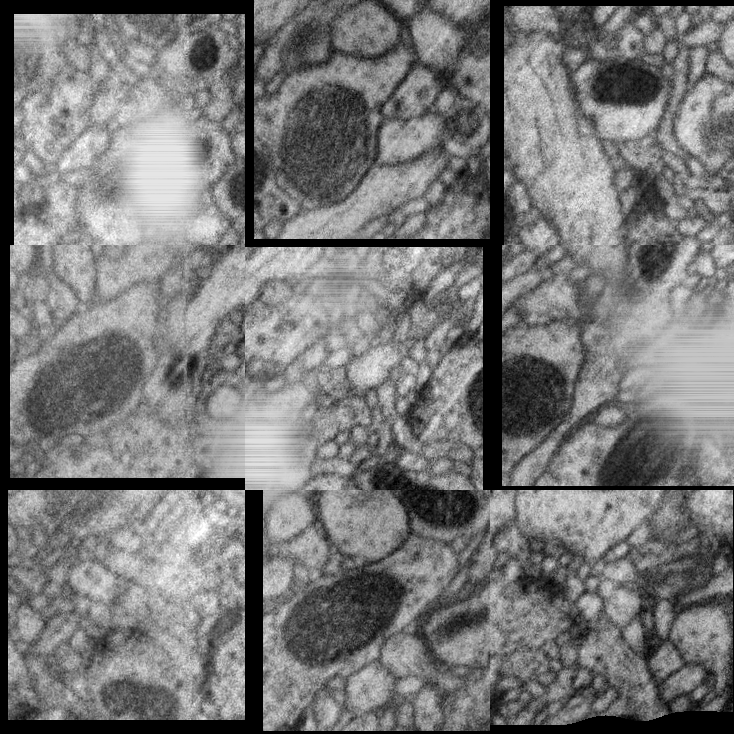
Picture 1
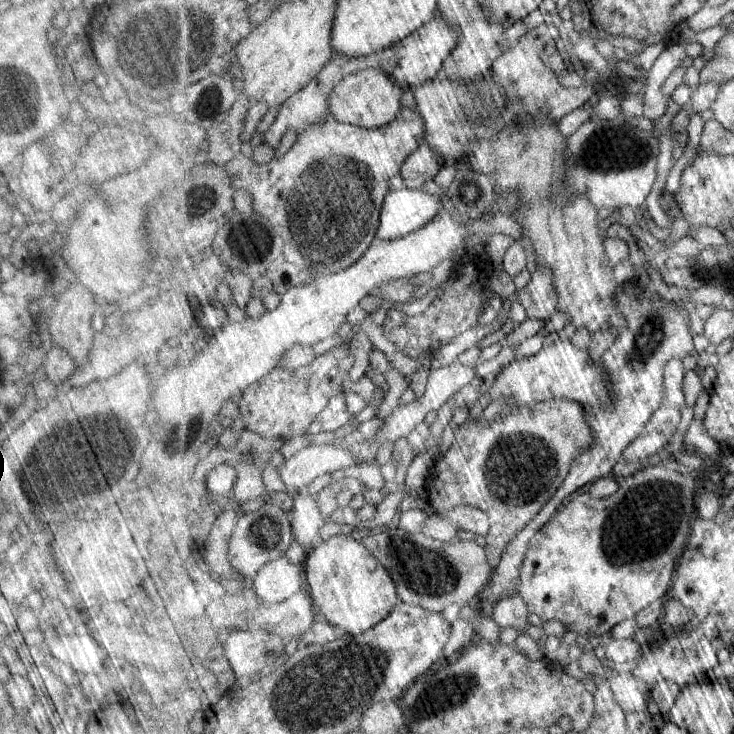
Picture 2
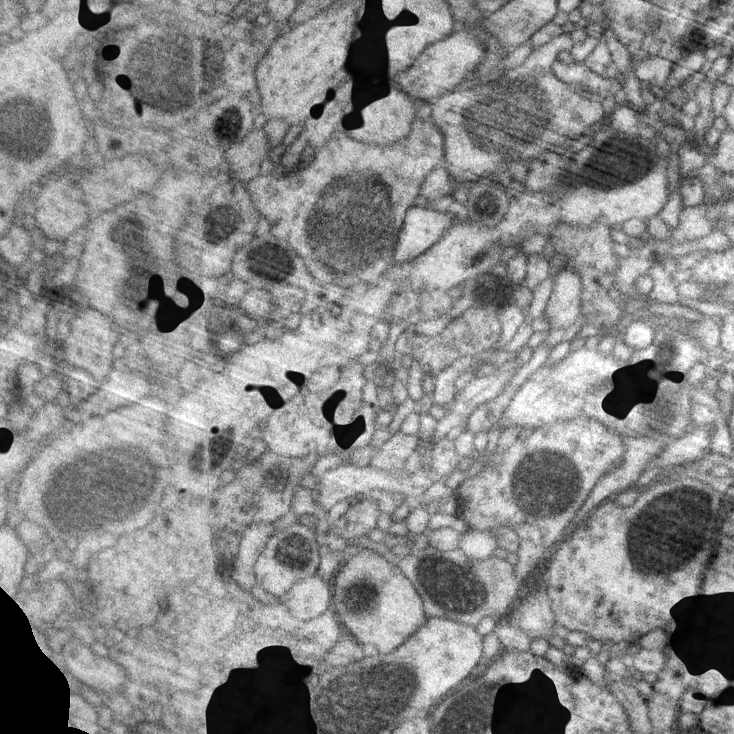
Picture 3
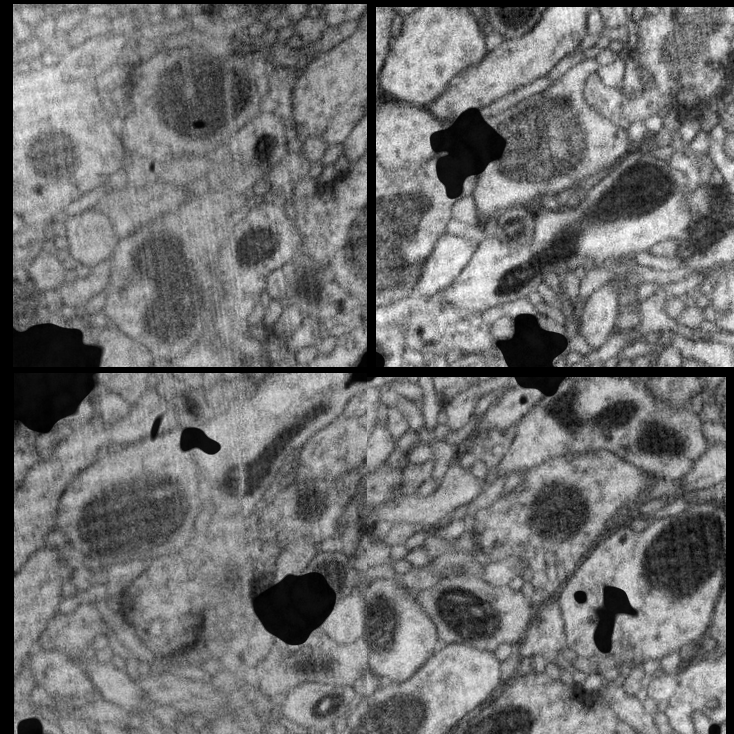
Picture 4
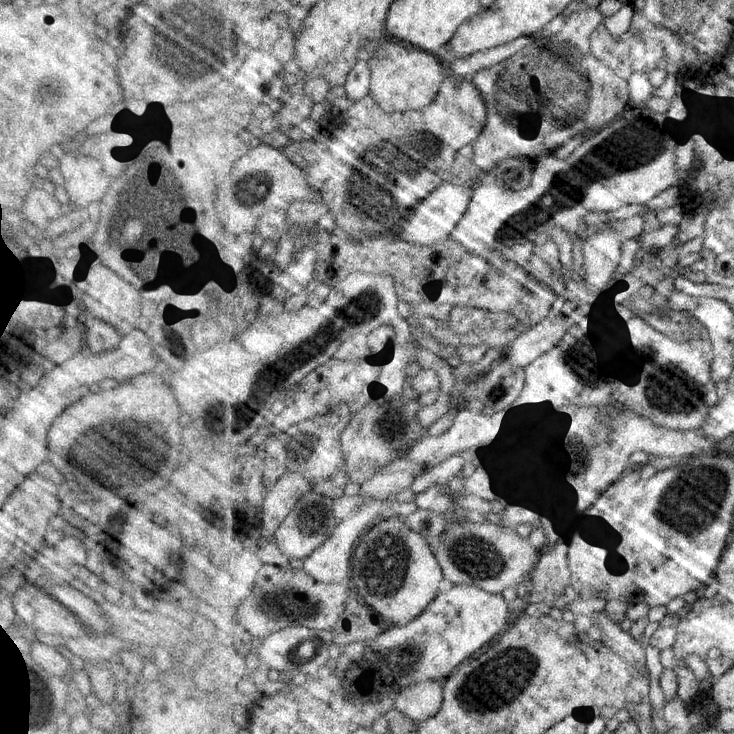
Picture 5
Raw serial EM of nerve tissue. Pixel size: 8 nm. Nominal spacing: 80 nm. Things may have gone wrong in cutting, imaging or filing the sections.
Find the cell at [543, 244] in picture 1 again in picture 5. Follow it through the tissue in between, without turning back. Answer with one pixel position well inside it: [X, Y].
[602, 254]

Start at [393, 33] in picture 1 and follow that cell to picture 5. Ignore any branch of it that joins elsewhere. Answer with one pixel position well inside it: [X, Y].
[403, 79]

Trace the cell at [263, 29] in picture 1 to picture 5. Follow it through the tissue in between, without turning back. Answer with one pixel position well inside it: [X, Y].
[327, 44]

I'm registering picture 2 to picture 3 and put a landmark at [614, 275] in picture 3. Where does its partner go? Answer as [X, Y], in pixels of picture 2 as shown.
[595, 261]

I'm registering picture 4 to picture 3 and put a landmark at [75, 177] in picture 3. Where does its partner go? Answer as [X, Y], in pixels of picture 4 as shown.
[108, 203]

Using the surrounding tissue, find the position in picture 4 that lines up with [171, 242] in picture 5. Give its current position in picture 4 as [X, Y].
[178, 300]

